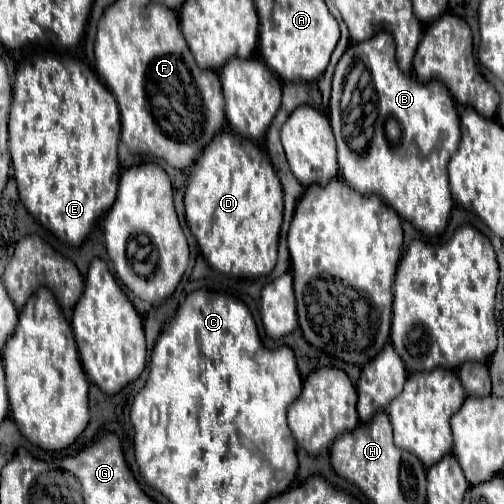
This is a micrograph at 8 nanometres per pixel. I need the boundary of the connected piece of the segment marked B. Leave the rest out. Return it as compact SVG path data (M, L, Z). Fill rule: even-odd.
M374 35L364 43L354 43L342 55L334 79L330 99L330 125L338 145L338 165L342 179L360 195L376 195L384 205L392 207L402 219L410 221L424 235L440 235L446 229L452 209L452 193L448 187L448 155L460 143L460 119L448 89L442 83L418 83L412 75L404 75L396 67L390 35Z

